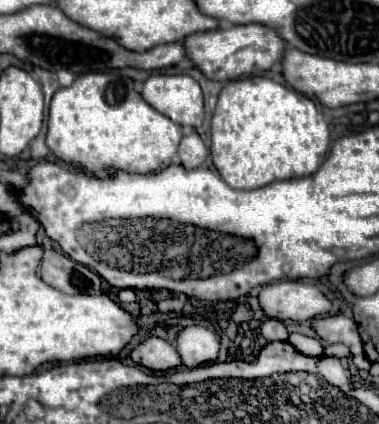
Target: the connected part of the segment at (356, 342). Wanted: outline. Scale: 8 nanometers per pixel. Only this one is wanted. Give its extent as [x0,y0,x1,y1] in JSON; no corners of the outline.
[313,315,363,355]

